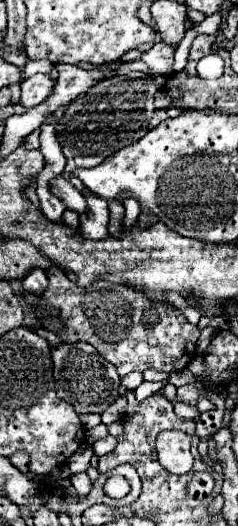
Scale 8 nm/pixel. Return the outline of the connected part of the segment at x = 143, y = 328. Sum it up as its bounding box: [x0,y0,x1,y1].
[38,267,199,376]

